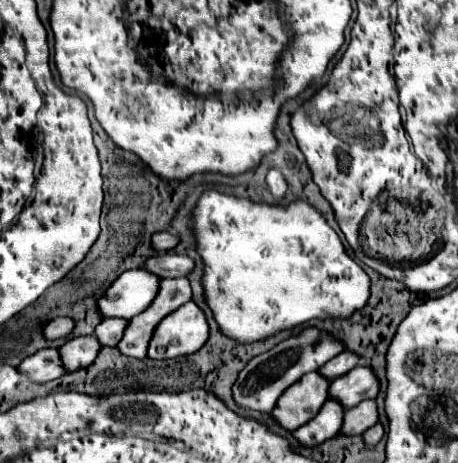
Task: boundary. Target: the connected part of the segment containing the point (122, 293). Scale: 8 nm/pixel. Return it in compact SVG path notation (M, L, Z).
M146 268L124 272L98 300L100 314L106 318L116 316L126 320L138 316L156 298L156 292L160 290L160 280L160 276L148 272Z

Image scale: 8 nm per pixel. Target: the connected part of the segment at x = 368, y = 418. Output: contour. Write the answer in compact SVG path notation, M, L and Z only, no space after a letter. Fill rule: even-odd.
M364 400L356 408L348 408L348 412L344 414L344 426L340 432L348 434L348 436L364 434L376 422L378 422L376 400Z

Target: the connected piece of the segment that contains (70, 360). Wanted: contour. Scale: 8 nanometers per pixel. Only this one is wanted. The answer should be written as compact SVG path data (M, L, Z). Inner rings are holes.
M78 336L68 340L60 348L60 354L62 354L62 362L66 370L74 372L78 368L90 366L96 360L100 350L102 350L102 344L98 344L96 336Z

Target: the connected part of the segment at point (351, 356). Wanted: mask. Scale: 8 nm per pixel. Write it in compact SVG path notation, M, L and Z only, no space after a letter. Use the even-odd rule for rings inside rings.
M344 350L344 352L340 352L338 356L334 356L330 362L326 362L318 372L324 374L324 376L328 376L330 380L334 380L334 378L338 378L338 376L350 372L350 370L358 364L358 360L360 360L360 356L356 356L354 352Z

